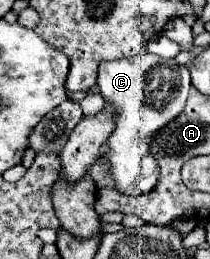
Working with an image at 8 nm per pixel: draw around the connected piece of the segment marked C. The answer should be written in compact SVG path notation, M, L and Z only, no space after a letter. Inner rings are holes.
M147 52L133 58L101 62L97 86L103 98L119 110L117 128L109 136L107 150L103 154L111 162L115 188L129 196L147 194L155 188L159 178L159 166L151 154L151 138L159 128L183 112L187 92L191 88L189 70L179 66L173 58L165 60Z

